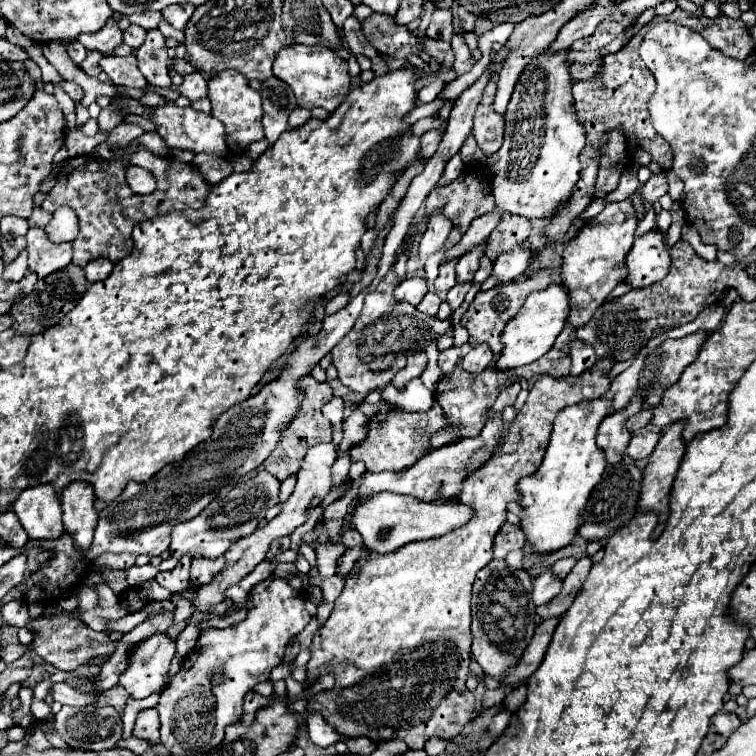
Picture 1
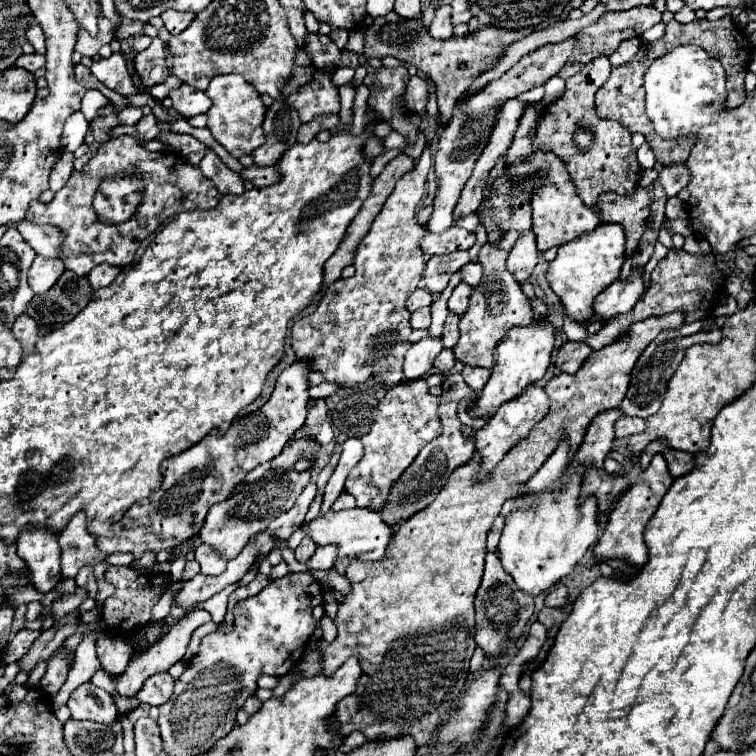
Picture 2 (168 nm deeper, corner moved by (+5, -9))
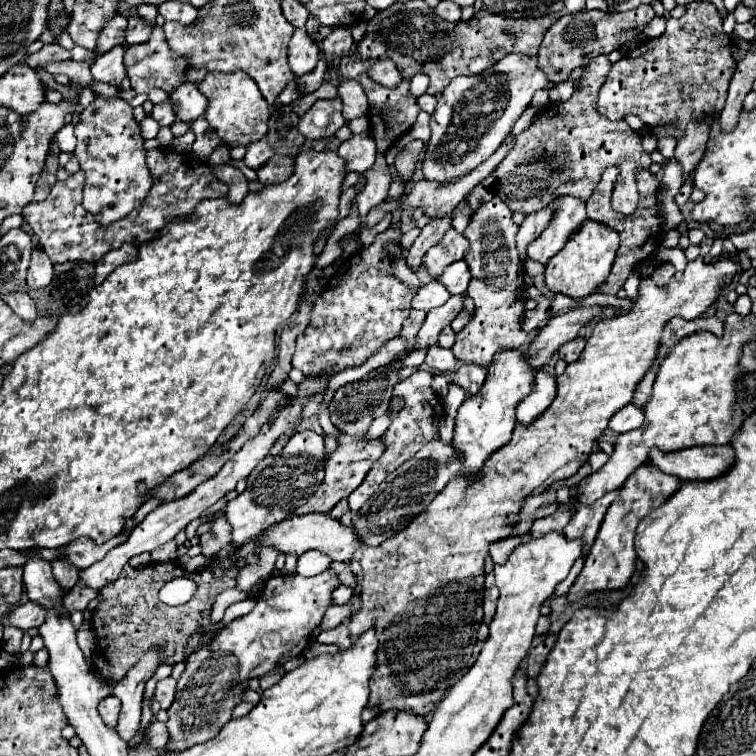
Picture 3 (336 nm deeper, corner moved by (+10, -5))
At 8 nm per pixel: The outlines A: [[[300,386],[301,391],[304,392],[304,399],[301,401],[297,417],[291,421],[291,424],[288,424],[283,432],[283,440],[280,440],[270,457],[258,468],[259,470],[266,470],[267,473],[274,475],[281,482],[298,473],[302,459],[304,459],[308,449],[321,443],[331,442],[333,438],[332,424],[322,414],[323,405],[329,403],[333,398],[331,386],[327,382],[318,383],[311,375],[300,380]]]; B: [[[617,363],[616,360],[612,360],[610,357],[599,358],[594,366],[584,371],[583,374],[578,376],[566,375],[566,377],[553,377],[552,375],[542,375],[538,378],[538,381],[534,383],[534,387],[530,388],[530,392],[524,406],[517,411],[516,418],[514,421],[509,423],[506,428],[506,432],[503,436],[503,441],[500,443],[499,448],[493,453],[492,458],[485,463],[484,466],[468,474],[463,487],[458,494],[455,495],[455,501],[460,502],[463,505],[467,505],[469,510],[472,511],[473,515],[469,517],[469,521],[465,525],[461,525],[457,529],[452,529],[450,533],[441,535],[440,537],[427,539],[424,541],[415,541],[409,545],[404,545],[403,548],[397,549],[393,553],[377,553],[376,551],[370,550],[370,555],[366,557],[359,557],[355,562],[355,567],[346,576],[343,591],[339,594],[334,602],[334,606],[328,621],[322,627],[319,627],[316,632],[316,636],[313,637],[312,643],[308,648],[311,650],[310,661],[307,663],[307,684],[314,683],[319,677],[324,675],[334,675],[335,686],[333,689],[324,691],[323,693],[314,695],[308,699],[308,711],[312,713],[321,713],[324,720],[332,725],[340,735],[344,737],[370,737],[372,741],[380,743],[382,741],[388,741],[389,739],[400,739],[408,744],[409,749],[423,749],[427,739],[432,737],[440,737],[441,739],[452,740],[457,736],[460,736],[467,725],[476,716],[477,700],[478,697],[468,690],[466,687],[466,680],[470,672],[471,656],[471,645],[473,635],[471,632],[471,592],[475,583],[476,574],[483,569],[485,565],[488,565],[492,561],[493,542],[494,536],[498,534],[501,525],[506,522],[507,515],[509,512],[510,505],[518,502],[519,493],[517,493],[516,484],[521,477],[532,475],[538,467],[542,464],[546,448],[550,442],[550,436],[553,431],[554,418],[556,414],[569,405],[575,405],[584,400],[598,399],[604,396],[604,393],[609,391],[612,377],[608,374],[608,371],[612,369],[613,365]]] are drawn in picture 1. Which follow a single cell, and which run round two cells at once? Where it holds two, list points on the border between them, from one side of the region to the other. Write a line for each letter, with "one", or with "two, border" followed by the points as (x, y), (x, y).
A: one
B: one

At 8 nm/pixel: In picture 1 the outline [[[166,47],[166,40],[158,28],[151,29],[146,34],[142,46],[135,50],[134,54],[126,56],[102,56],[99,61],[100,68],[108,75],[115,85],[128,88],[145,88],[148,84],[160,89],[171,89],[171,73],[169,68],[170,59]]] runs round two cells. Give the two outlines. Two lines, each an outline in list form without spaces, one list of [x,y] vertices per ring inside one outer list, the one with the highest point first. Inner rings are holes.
[[[158,28],[151,29],[146,34],[142,46],[135,50],[138,69],[144,78],[153,87],[171,89],[170,59],[166,47],[166,40]]]
[[[135,54],[126,56],[102,56],[99,61],[100,68],[108,75],[115,85],[128,88],[145,88],[149,83],[138,69]]]

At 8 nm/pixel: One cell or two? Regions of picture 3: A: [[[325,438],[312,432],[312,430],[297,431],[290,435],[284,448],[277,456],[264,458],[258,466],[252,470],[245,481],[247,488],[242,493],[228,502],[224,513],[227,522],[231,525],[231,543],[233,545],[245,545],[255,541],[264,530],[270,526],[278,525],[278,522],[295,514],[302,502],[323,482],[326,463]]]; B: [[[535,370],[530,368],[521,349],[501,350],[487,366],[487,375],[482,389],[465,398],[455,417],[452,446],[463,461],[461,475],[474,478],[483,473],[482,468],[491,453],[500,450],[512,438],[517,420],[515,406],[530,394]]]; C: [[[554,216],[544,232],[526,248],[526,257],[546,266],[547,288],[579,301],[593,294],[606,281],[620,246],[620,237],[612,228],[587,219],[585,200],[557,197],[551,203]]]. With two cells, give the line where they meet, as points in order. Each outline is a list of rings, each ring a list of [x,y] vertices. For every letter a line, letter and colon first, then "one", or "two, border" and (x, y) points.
A: one
B: one
C: two, border (587, 219), (573, 232), (546, 265)

